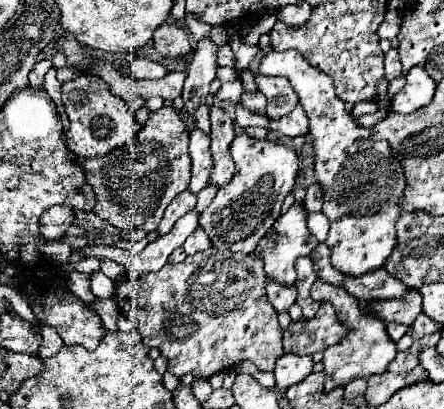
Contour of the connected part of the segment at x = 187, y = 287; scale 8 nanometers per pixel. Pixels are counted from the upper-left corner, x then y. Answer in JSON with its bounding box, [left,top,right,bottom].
[113,248,283,378]

